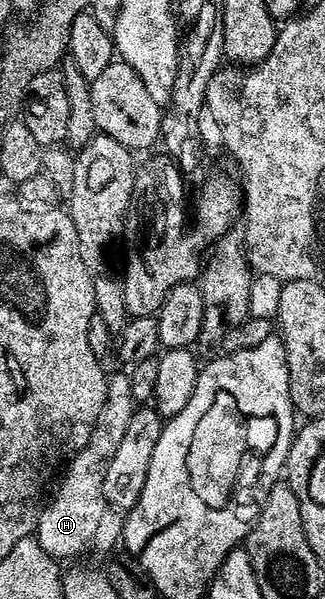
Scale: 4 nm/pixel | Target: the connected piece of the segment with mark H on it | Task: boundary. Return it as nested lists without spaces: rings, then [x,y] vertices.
[[[126,372],[111,373],[107,379],[107,398],[105,407],[101,407],[101,415],[97,415],[97,423],[93,427],[93,435],[89,435],[89,443],[81,447],[66,462],[61,476],[58,478],[59,486],[55,494],[50,494],[49,500],[39,510],[39,522],[35,528],[34,536],[38,537],[41,547],[50,557],[64,559],[63,557],[75,557],[88,548],[92,548],[97,535],[97,522],[101,515],[109,508],[103,484],[105,483],[105,471],[109,471],[109,459],[113,459],[125,431],[129,427],[129,419],[133,419],[136,402],[133,401],[131,379]]]

